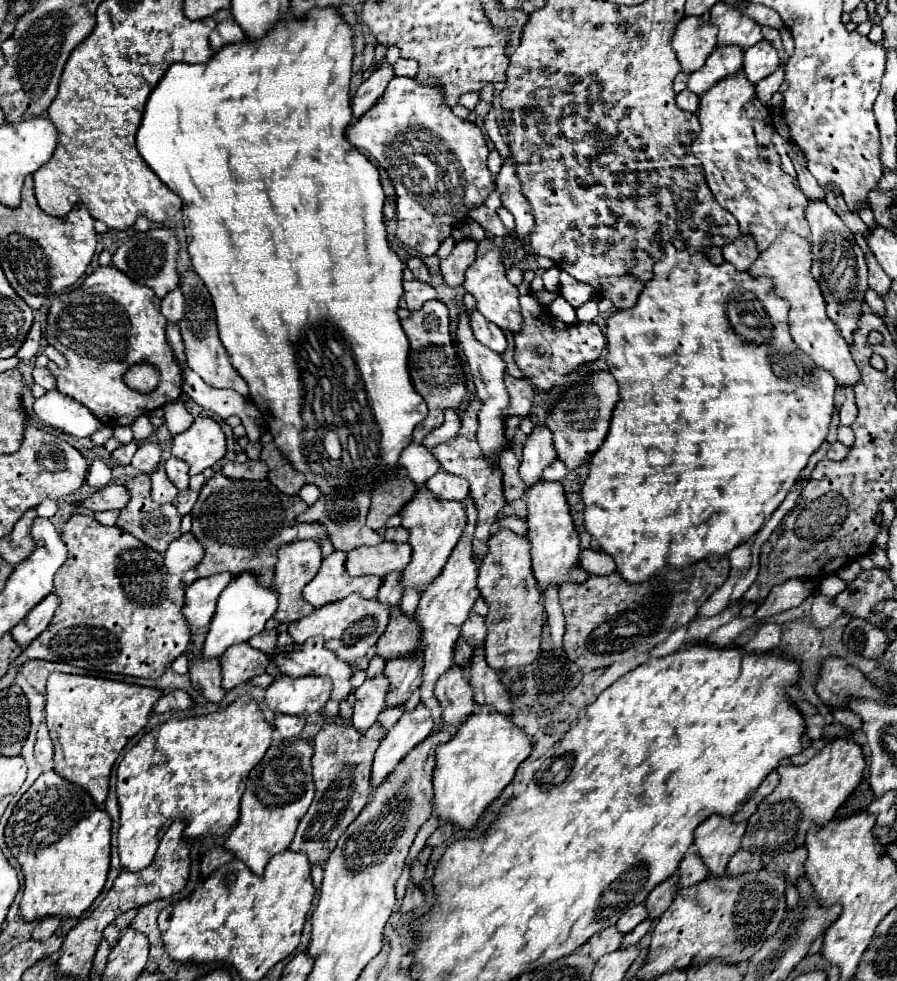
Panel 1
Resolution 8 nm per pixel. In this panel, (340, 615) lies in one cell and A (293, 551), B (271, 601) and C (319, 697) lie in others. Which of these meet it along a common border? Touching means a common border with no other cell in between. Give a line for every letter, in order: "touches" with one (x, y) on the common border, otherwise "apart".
A: touches (301, 617)
B: apart
C: apart

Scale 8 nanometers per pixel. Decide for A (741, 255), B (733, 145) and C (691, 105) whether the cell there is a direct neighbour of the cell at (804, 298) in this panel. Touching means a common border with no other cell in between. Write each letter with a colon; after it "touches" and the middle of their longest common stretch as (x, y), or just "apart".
A: touches (753, 261)
B: touches (781, 234)
C: apart

